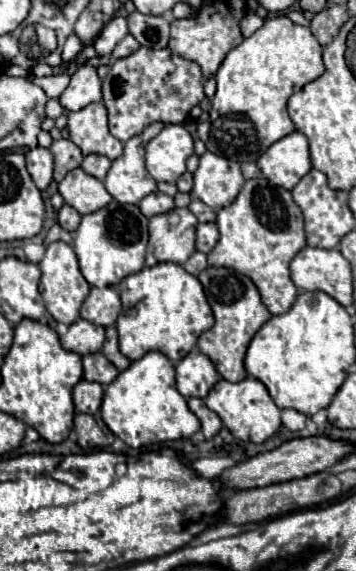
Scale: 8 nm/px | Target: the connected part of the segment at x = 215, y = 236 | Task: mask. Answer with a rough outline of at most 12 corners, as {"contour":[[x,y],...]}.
{"contour":[[213,222],[197,226],[197,250],[209,254],[219,240]]}

